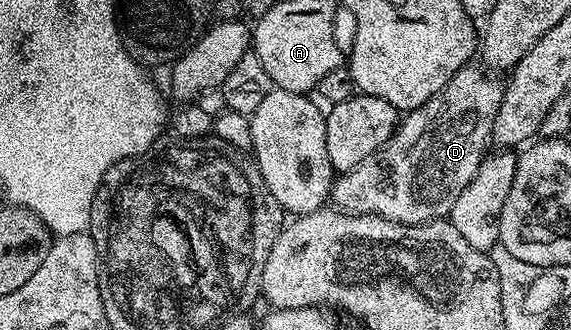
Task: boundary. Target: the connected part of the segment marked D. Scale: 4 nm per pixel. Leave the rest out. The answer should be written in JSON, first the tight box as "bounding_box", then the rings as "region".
{"bounding_box":[332,64,503,226],"region":[[[467,64],[432,100],[409,111],[399,121],[397,130],[374,157],[364,160],[356,168],[339,173],[334,179],[332,202],[344,214],[375,214],[402,226],[419,226],[425,222],[442,220],[456,204],[456,196],[468,188],[476,176],[483,158],[487,157],[492,139],[492,124],[502,103],[503,83],[497,82],[481,65]]]}

